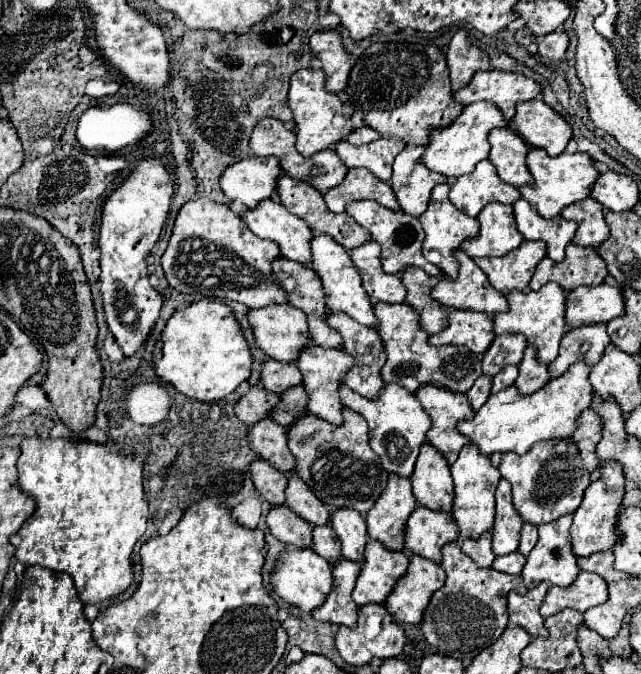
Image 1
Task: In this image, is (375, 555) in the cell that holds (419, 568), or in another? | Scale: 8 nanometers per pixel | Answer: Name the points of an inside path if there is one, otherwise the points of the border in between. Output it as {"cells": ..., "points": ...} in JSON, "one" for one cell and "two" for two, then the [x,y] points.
{"cells":"two","points":[[384,604],[386,597],[389,596],[392,589],[397,585],[397,580],[406,574],[410,557]]}

